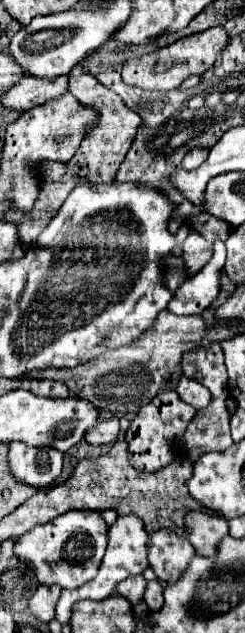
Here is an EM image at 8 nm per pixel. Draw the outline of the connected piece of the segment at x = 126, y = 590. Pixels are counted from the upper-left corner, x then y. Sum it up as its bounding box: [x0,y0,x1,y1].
[117,575,147,605]

